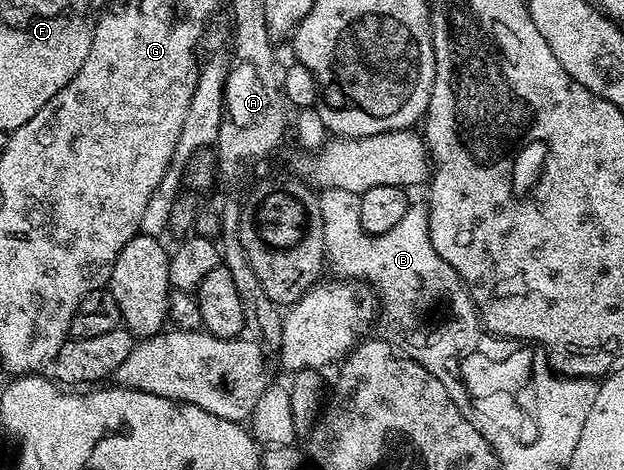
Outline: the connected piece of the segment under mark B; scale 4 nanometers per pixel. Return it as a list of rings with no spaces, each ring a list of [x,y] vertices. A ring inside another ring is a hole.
[[[321,190],[317,203],[323,216],[325,260],[338,279],[364,280],[379,299],[380,337],[393,345],[394,351],[411,356],[416,362],[425,358],[425,331],[421,314],[425,306],[438,298],[441,304],[457,310],[457,326],[449,326],[449,342],[457,334],[465,334],[473,342],[479,315],[473,298],[460,276],[435,252],[429,235],[429,211],[424,205],[410,205],[407,216],[391,228],[391,232],[369,234],[359,224],[358,195],[346,190]]]

